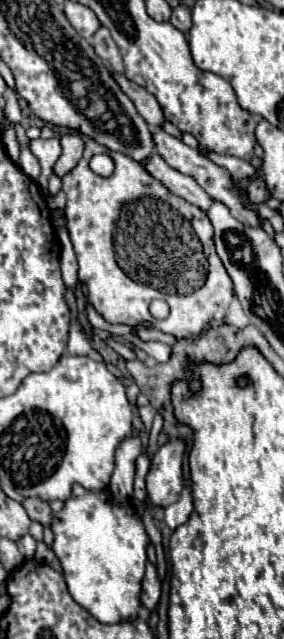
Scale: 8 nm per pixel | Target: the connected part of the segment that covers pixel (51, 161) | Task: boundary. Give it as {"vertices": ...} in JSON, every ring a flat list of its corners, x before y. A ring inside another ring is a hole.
{"vertices":[[52,137,52,139,34,139,30,141,30,149,32,153,36,155,36,159,40,161,40,177,36,179,36,183,40,185,44,197,48,197,48,179,52,175,52,169,62,153,62,145,60,145,60,139]]}

